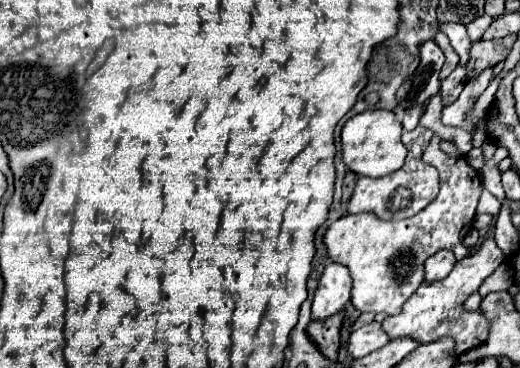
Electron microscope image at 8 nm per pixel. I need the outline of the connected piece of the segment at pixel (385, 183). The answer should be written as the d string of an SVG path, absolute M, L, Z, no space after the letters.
M417 125L413 131L403 131L403 143L409 151L407 161L403 165L403 169L399 169L397 173L391 173L387 177L381 179L371 179L371 177L359 177L355 191L349 199L349 215L355 213L375 213L379 219L383 221L399 221L399 219L407 219L417 215L421 209L425 209L439 193L439 175L431 165L425 165L421 161L421 155L425 151L425 147L429 145L433 137L433 131Z

